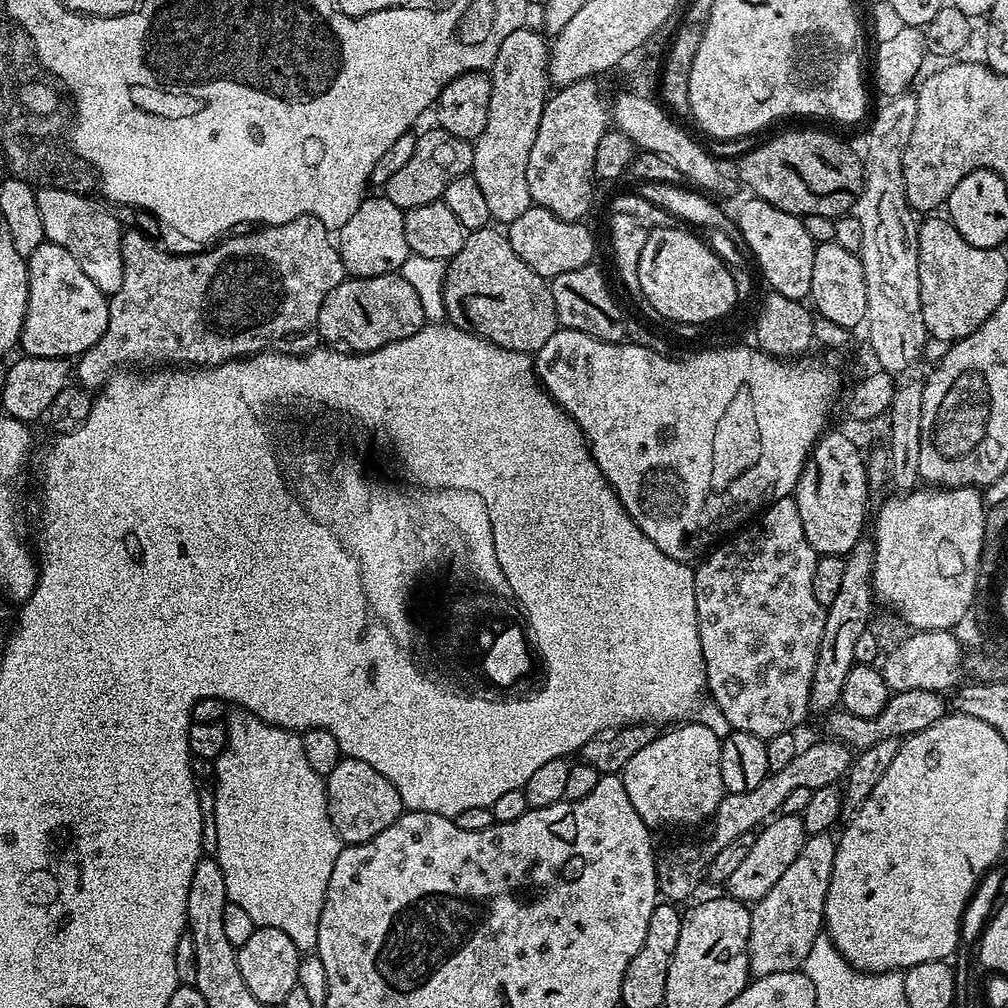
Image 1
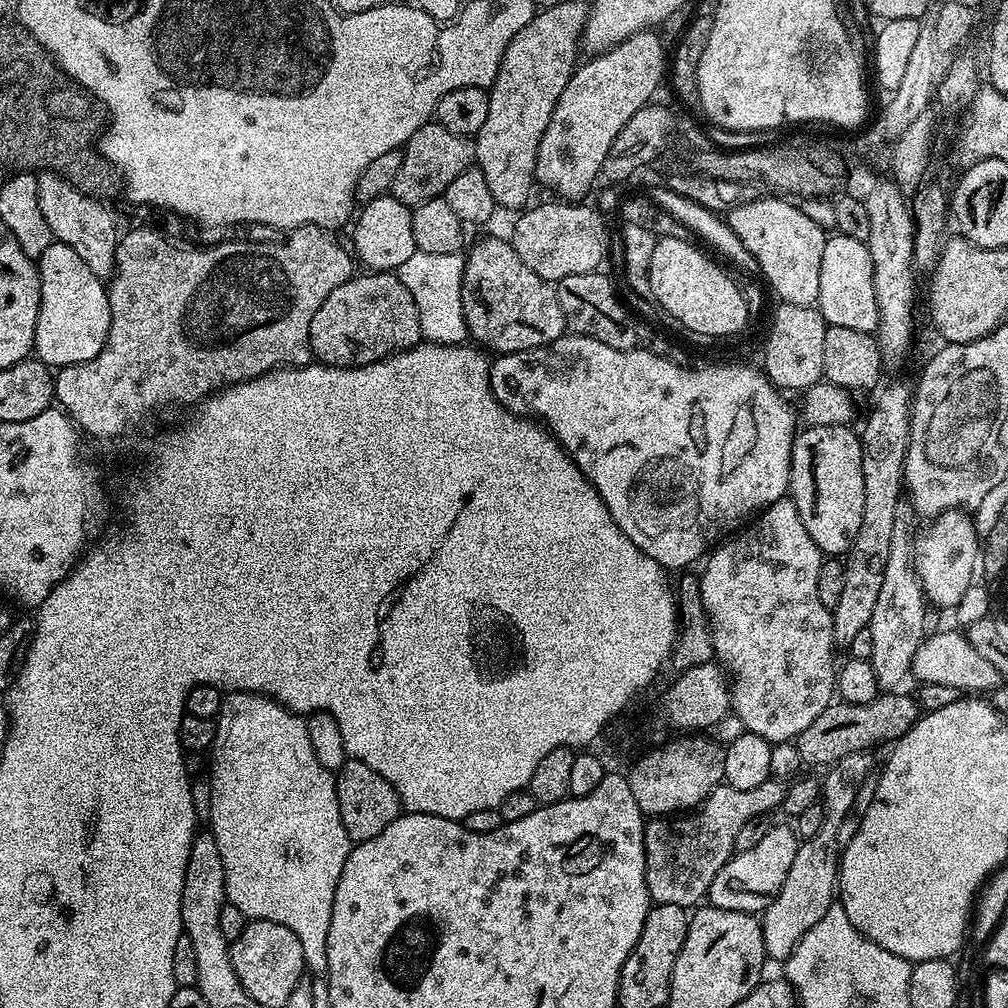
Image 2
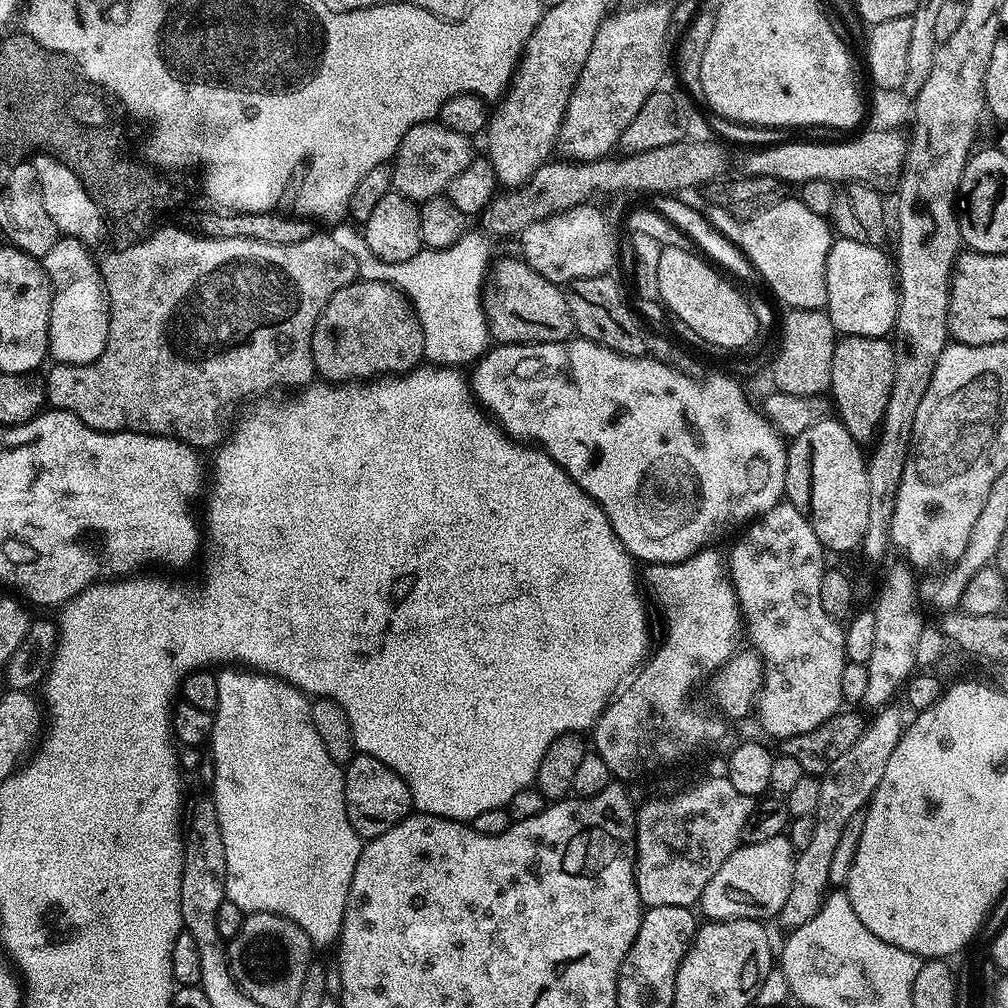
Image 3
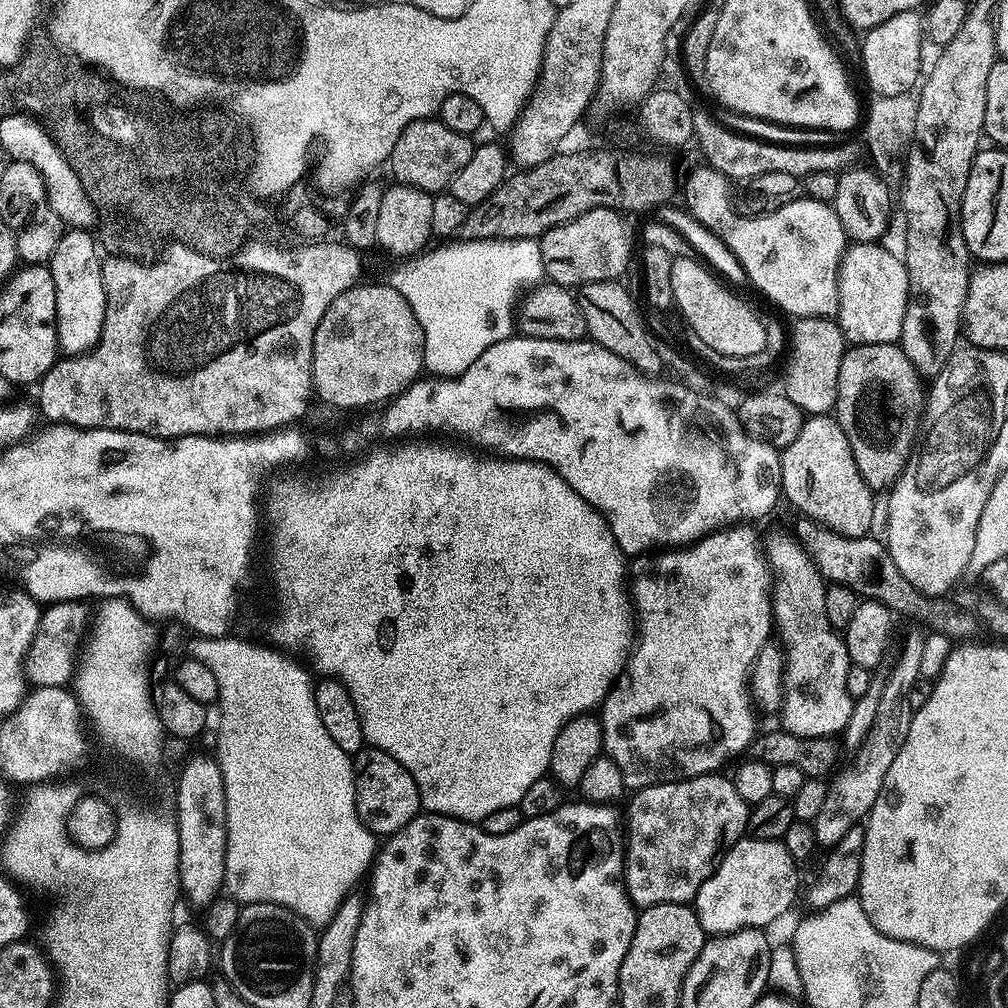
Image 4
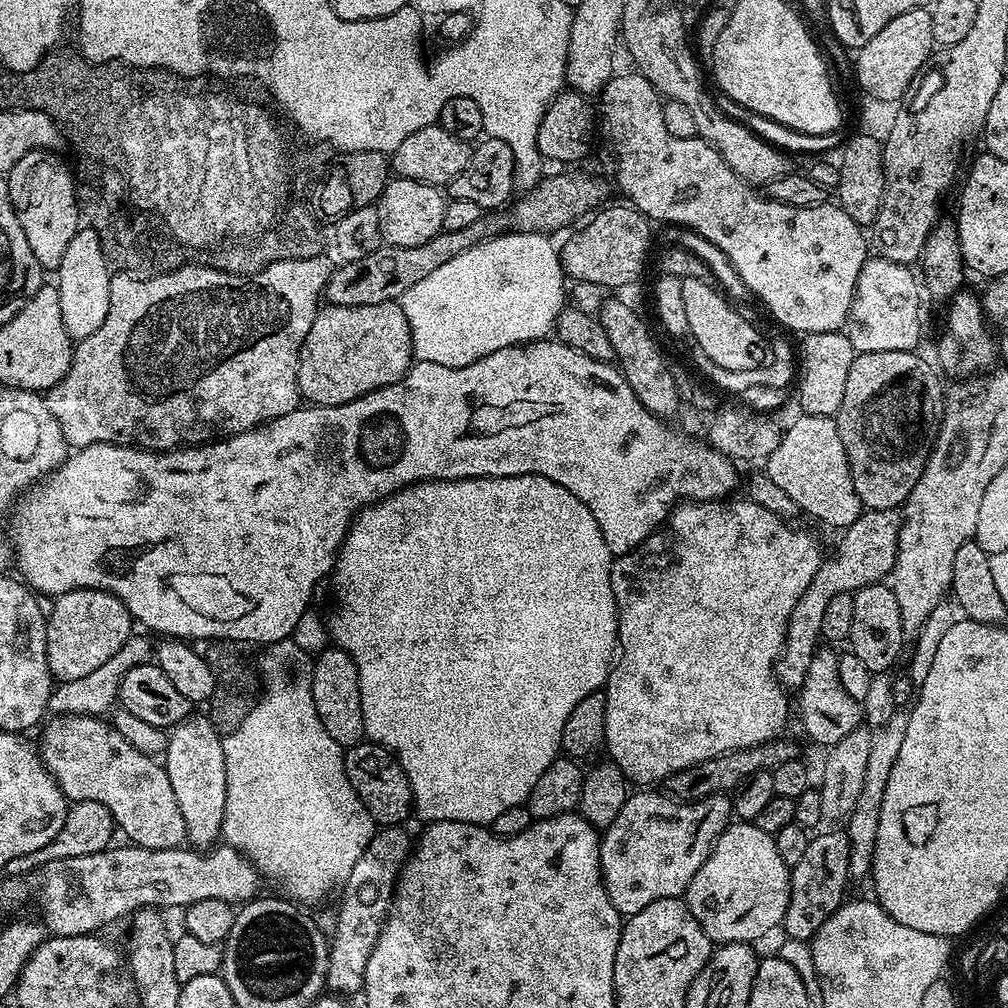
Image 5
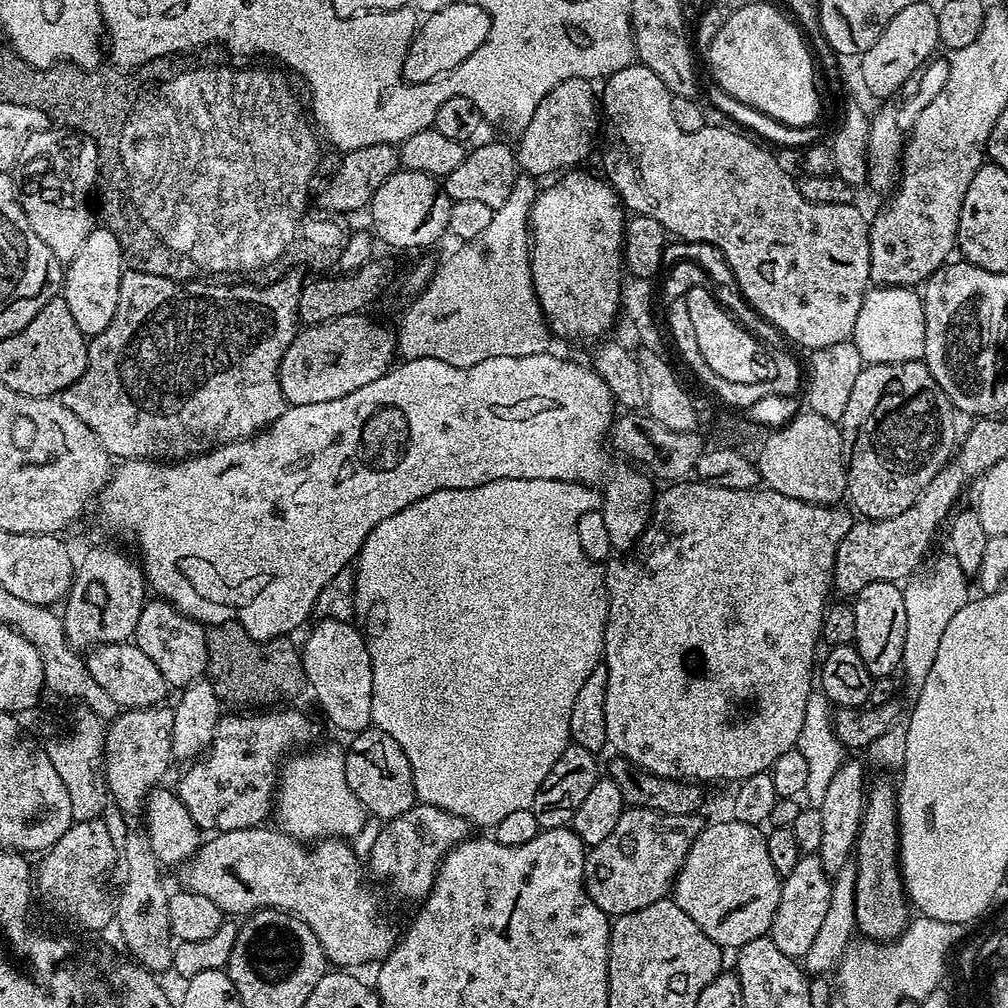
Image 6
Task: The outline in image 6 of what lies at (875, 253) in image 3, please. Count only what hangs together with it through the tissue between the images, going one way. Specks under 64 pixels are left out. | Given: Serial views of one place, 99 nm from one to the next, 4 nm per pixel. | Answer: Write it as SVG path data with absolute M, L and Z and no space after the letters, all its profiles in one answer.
M899 284L869 287L862 298L862 308L858 310L850 339L854 346L858 346L858 354L862 354L865 364L923 360L926 322L921 293L915 287Z

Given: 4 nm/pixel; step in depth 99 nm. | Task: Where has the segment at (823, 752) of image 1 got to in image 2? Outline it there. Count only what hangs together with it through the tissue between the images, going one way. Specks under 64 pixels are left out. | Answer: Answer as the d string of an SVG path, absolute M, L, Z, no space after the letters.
M775 778L762 782L762 786L754 786L754 790L738 790L721 782L687 815L649 819L644 826L649 901L687 909L699 905L707 897L718 870L734 855L738 830L742 830L750 818L775 813L780 808L785 787L785 781Z

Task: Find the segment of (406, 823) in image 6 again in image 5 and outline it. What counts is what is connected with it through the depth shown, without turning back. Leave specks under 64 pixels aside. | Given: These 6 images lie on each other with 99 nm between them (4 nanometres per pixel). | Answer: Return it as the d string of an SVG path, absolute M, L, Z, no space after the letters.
M384 826L373 836L370 846L362 850L362 858L354 862L354 870L350 870L348 877L342 881L339 889L340 909L336 912L336 929L330 932L330 943L328 946L328 973L324 979L327 991L339 994L341 997L349 998L361 991L364 986L364 975L366 974L366 962L370 960L370 954L378 938L380 931L384 929L384 921L387 920L392 906L392 897L396 891L396 882L400 879L400 869L408 860L410 855L410 840L400 826Z

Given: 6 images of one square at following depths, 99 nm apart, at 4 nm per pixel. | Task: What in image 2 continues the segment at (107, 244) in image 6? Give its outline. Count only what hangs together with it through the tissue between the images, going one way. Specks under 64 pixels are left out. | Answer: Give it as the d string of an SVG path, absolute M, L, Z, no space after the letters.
M53 242L38 258L40 269L40 309L36 323L35 359L59 370L69 364L94 359L108 337L112 315L105 281L100 280L78 258L70 246Z

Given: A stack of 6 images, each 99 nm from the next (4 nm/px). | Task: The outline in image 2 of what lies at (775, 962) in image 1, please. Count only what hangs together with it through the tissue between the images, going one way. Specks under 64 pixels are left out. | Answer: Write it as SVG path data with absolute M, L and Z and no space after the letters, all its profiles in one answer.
M868 752L846 754L841 760L831 765L825 771L828 773L822 776L822 803L824 805L822 826L818 826L818 834L814 834L814 838L801 843L798 854L794 854L794 863L790 865L790 870L786 873L786 882L782 882L778 894L773 896L772 901L762 913L760 929L764 939L764 954L769 961L783 962L787 960L788 955L798 946L802 934L806 934L806 930L810 930L810 926L814 926L814 922L819 922L822 914L826 914L826 910L830 910L830 906L834 903L834 897L838 892L838 849L841 847L839 827L850 808L854 806L854 798L858 794L860 784L873 771L870 757Z

